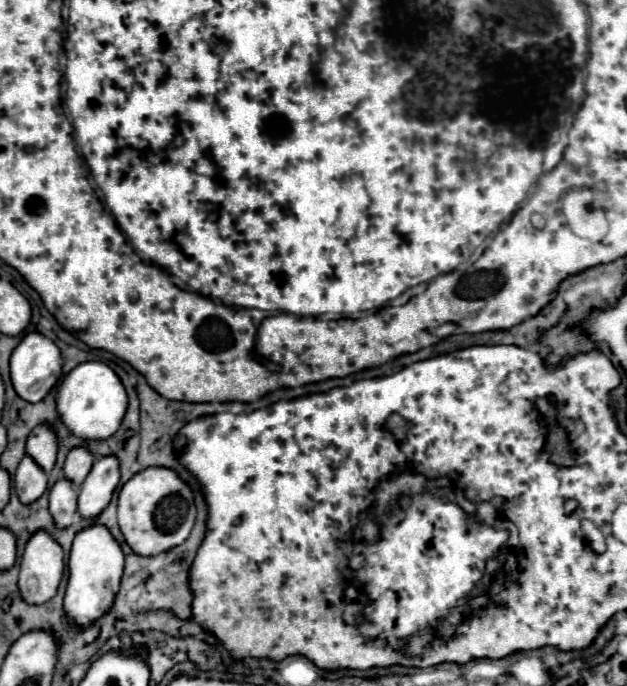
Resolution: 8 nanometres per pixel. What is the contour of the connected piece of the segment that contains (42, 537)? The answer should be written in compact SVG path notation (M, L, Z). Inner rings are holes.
M44 531L32 535L20 563L20 597L26 603L40 605L56 595L64 575L62 547Z

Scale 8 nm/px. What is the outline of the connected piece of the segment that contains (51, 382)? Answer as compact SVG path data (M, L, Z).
M28 333L18 343L18 347L14 349L14 353L10 357L10 373L12 373L12 385L14 385L16 393L28 403L38 403L56 385L56 381L62 373L60 349L50 339L46 339L38 333Z

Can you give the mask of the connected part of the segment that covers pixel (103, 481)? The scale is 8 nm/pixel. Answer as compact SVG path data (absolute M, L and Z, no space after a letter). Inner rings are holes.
M100 457L78 493L78 513L86 519L98 517L110 503L112 493L120 481L120 467L116 457Z

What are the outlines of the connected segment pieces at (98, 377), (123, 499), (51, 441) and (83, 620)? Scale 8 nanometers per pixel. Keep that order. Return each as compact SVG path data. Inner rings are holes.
M100 361L76 365L60 383L56 393L56 411L64 427L84 441L104 441L112 437L126 415L128 395L120 377Z
M148 467L136 473L118 493L118 525L128 547L142 557L152 557L188 539L196 517L190 487L166 467Z
M40 425L36 427L26 441L26 453L46 471L50 473L56 461L56 451L58 451L58 443L56 443L56 435L52 433L52 429L48 425Z
M92 525L76 535L70 551L68 571L70 577L64 595L64 613L72 625L80 629L92 627L114 605L114 599L120 591L122 571L124 571L124 553L106 527Z

